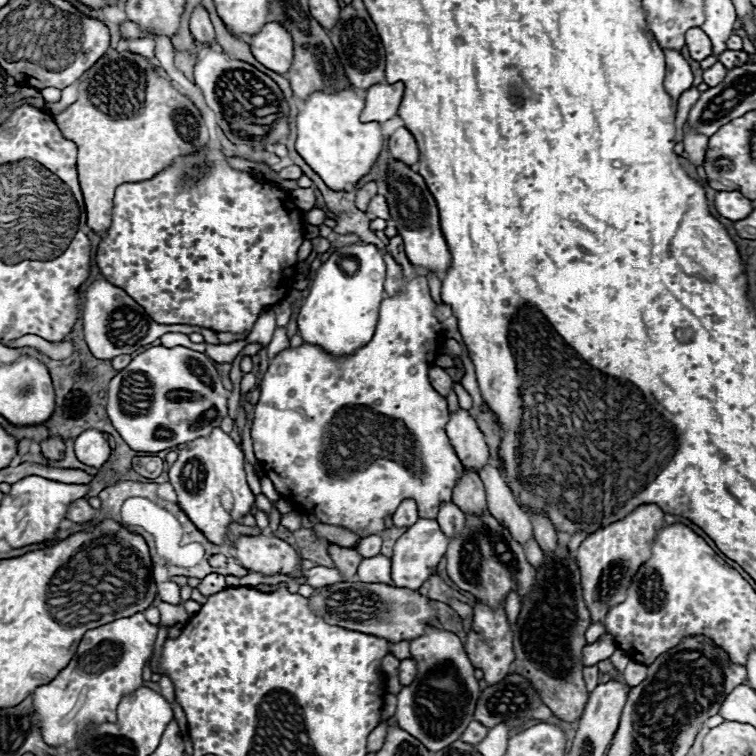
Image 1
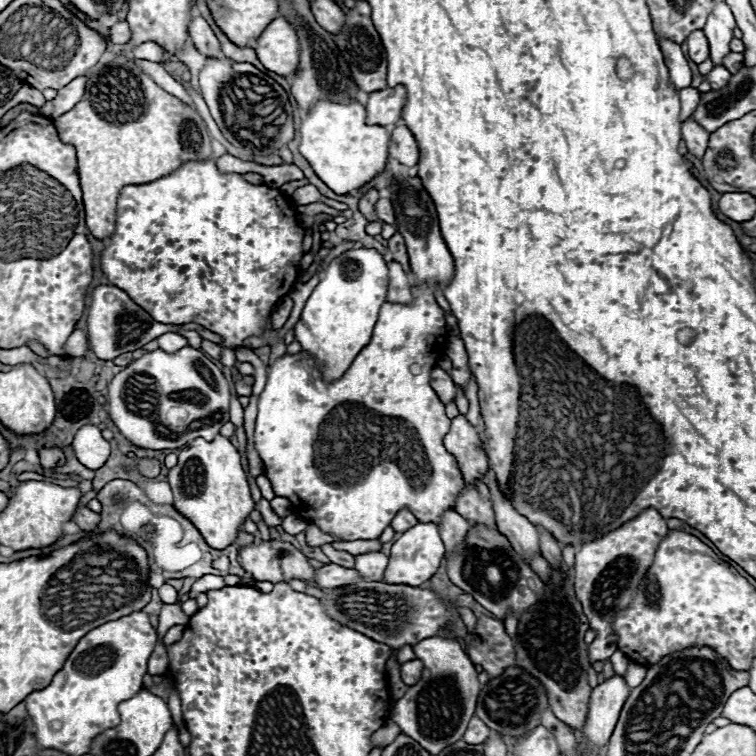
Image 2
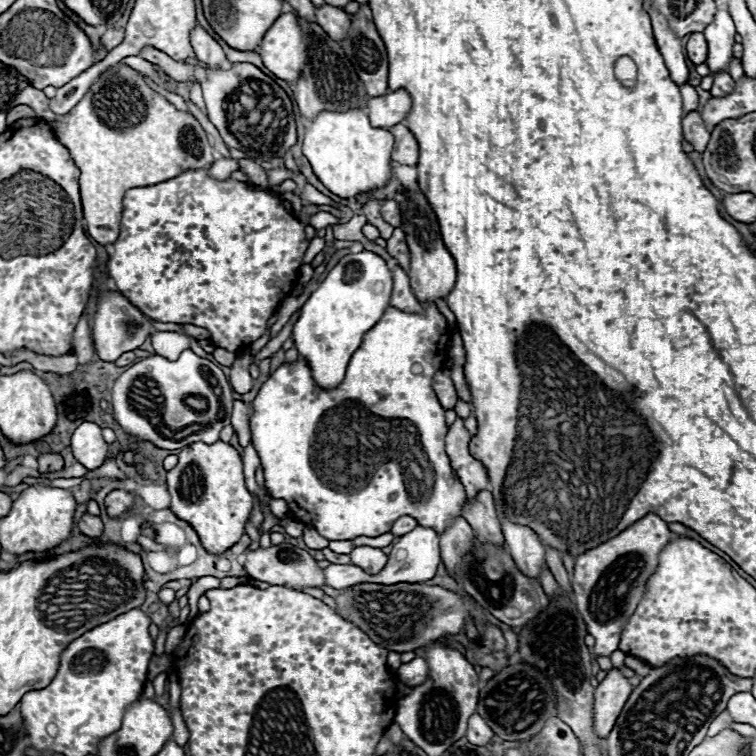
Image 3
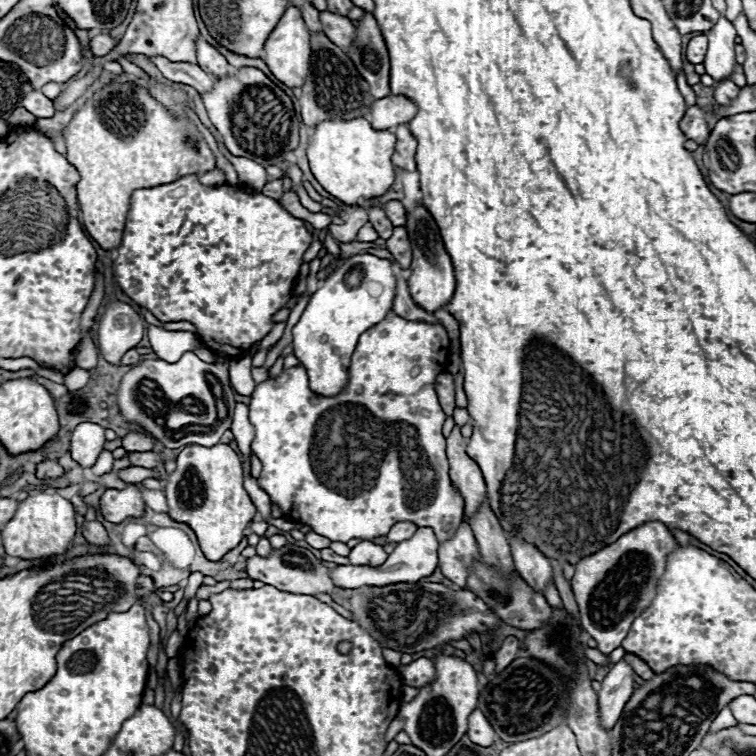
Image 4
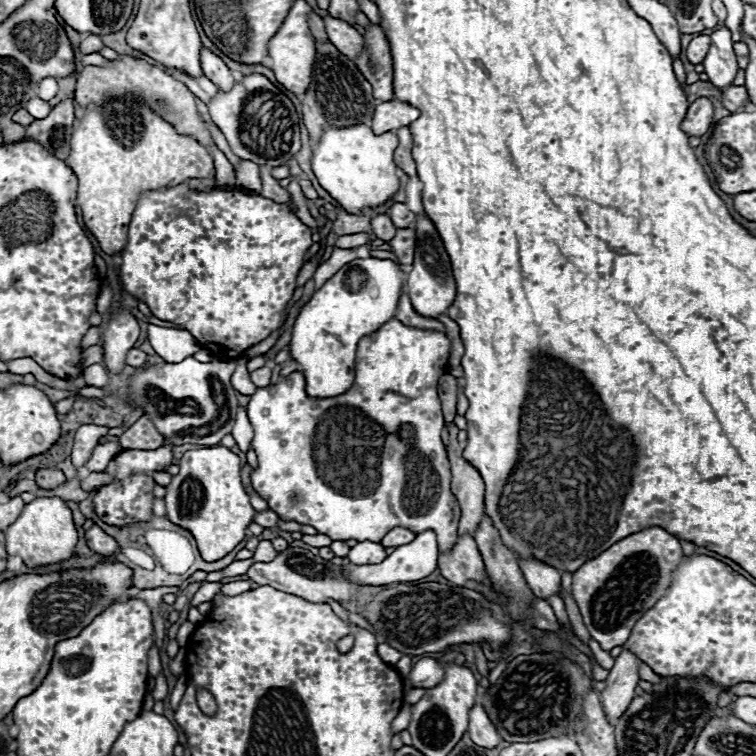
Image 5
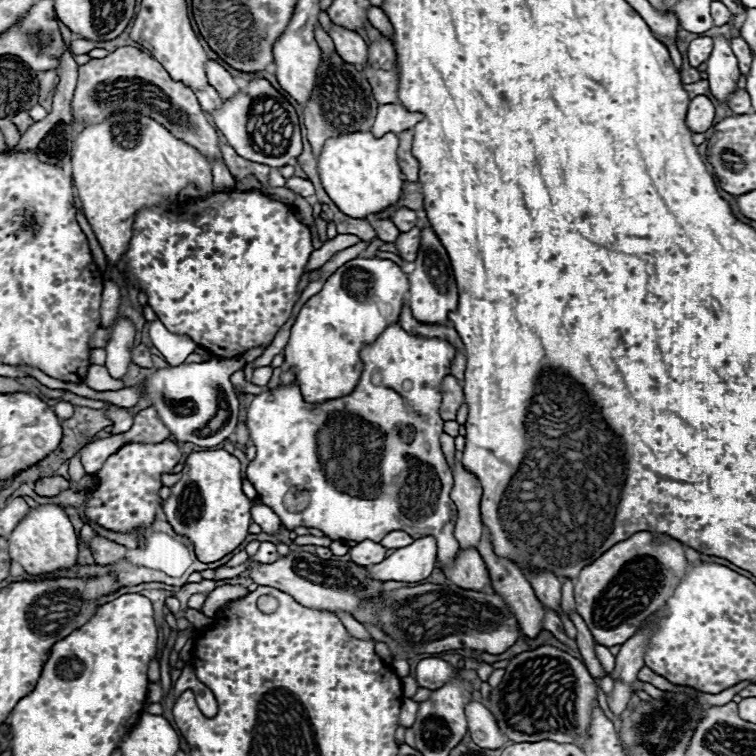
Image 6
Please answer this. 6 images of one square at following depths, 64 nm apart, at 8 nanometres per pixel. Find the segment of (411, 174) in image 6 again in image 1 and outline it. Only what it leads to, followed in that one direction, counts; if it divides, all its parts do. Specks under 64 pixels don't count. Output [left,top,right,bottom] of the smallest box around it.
[388,128,418,166]

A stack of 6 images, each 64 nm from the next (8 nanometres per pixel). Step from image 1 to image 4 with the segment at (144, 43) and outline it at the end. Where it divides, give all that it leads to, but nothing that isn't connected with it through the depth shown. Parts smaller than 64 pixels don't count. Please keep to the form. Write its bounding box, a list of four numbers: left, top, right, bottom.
[150,56,212,94]

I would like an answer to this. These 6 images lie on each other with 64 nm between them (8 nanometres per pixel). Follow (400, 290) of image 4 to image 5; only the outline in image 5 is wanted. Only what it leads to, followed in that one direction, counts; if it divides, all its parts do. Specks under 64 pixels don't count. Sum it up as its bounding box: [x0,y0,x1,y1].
[396,294,446,332]

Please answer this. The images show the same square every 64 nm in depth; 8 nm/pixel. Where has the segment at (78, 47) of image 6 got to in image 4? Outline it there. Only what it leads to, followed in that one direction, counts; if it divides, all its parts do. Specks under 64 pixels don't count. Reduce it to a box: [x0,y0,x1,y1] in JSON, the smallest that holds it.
[88,34,114,56]

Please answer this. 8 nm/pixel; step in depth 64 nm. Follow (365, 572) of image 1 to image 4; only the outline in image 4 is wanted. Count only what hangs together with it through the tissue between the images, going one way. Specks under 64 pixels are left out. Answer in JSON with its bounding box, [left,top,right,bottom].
[348,540,388,566]

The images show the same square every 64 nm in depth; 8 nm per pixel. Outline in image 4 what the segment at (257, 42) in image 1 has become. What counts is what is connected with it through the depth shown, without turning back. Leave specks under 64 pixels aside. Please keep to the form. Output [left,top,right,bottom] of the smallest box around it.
[264,6,310,88]

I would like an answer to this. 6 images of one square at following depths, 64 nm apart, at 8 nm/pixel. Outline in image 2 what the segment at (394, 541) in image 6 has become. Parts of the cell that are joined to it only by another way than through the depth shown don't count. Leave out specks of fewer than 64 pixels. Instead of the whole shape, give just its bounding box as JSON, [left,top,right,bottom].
[392,510,418,532]

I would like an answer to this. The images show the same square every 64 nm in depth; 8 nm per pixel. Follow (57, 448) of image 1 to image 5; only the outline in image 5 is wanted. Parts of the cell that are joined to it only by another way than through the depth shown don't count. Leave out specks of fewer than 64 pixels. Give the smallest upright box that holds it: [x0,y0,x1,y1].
[36,468,66,490]

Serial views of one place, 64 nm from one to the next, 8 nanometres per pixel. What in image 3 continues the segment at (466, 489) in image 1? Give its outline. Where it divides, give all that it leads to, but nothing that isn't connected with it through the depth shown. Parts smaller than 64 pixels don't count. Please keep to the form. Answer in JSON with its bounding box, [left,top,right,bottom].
[462,490,506,548]

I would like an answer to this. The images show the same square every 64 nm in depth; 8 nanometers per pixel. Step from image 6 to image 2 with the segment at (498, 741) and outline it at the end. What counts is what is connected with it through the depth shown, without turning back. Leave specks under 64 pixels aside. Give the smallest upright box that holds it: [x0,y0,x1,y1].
[464,716,492,744]

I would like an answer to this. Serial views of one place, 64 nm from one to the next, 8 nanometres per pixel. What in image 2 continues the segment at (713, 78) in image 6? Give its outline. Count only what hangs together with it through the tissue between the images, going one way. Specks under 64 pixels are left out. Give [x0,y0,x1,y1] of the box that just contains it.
[704,2,734,66]

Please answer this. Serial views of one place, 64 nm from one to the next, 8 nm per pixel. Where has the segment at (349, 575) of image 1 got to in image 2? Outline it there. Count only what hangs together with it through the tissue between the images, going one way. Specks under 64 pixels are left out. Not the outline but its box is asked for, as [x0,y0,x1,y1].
[322,544,354,568]

